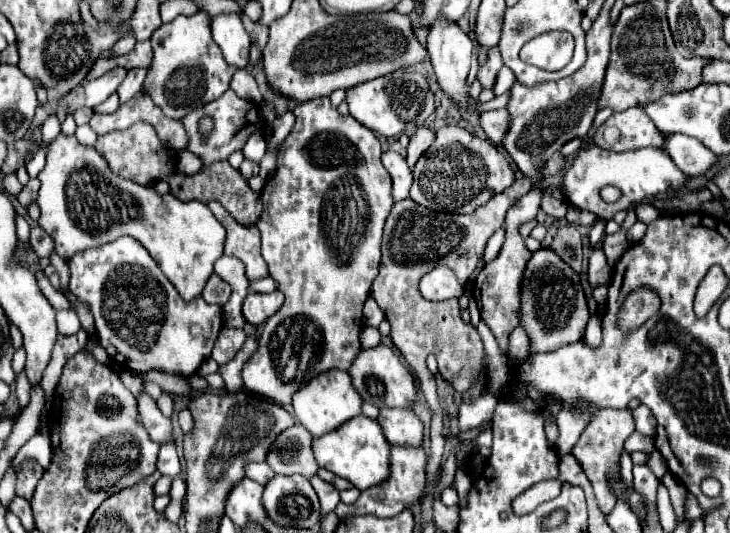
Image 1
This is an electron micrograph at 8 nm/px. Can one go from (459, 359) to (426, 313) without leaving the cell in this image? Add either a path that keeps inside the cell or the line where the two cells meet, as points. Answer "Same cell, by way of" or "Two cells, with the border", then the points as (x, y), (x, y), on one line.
Same cell, by way of (443, 336)

